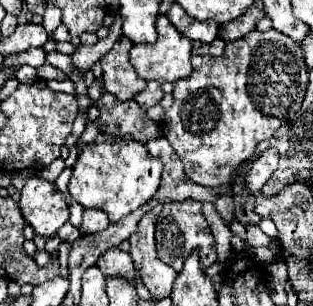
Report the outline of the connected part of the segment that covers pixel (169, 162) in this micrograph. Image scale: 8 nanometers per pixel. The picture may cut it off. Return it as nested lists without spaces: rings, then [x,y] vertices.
[[[160,137],[160,141],[154,141],[154,139],[148,141],[146,147],[152,155],[158,155],[158,159],[164,163],[162,181],[160,181],[160,187],[154,195],[154,201],[172,203],[172,201],[194,199],[194,201],[204,203],[204,201],[216,201],[218,199],[218,189],[200,187],[184,175],[184,169],[182,169],[178,155],[172,151],[172,145],[164,137]]]

